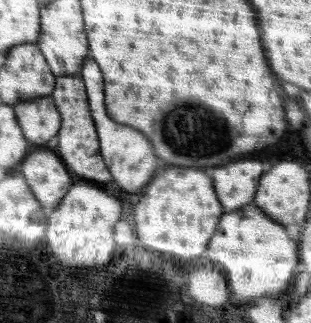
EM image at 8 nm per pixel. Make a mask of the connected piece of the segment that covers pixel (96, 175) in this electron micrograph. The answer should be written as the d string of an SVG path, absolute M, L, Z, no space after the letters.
M60 76L56 77L55 88L51 96L55 106L60 112L60 129L57 135L59 140L55 152L61 158L67 169L83 178L99 180L99 182L109 182L111 174L107 170L100 153L100 142L95 130L95 124L89 114L88 98L85 96L85 86L79 76Z

